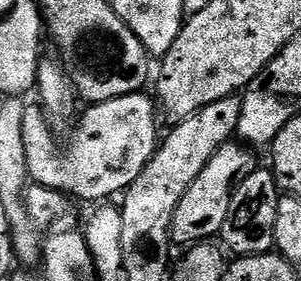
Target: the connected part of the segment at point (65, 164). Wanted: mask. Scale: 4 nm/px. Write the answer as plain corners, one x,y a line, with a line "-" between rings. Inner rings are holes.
140,90
116,100
90,105
86,109
88,112
78,117
67,148
59,145
60,137
47,121
42,107
28,106
21,134
25,137
25,158
29,158
30,179
76,201
107,202
110,196
118,197
126,192
129,185
137,182
137,174
149,166
161,143
161,116
156,101
145,93

